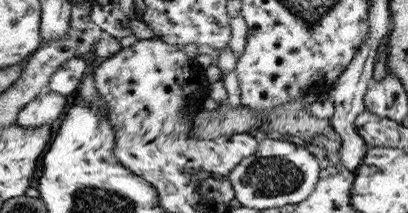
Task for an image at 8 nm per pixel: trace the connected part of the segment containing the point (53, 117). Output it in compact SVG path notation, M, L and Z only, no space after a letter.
M51 89L42 92L28 107L24 108L18 124L24 128L40 128L56 125L68 111L69 97Z

